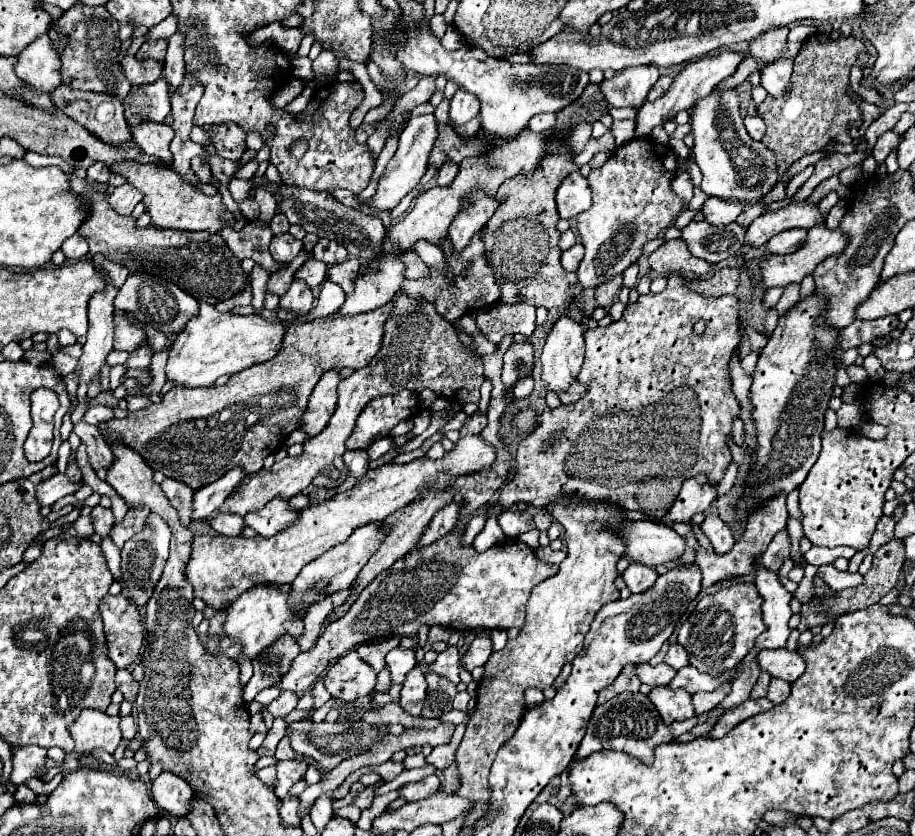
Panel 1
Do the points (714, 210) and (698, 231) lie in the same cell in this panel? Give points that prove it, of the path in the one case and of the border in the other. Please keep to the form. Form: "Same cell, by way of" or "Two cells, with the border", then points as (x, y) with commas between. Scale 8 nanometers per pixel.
Two cells, with the border (705, 220), (706, 222), (709, 222), (712, 226), (717, 227), (725, 226), (726, 224), (731, 224), (732, 222), (736, 221)

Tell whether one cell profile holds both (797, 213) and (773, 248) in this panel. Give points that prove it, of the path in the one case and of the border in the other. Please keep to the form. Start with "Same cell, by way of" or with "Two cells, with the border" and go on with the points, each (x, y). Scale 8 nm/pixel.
Two cells, with the border (764, 245), (770, 238), (773, 238), (776, 234), (781, 234), (784, 230), (805, 228), (807, 231)

